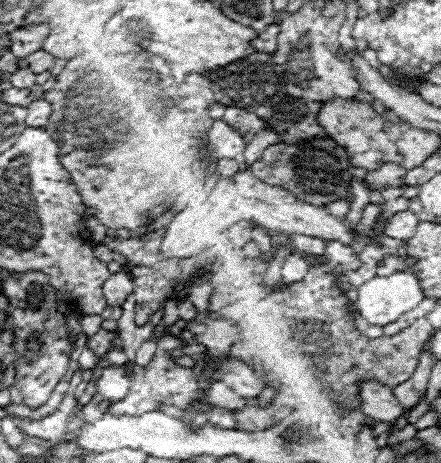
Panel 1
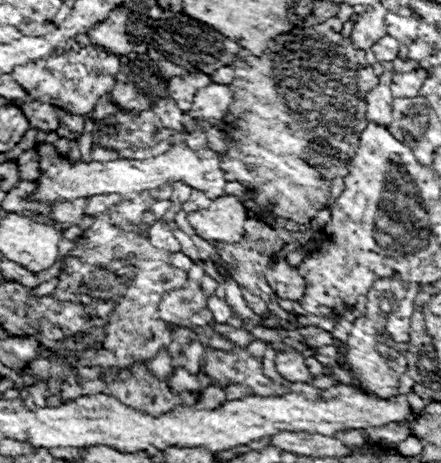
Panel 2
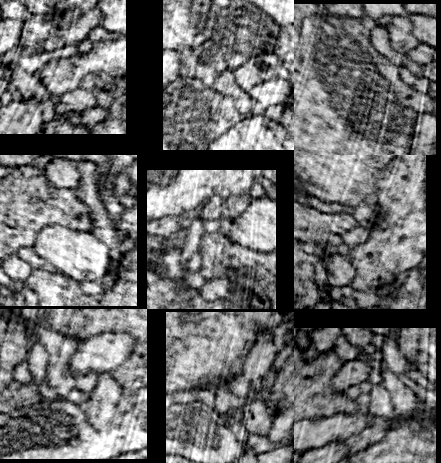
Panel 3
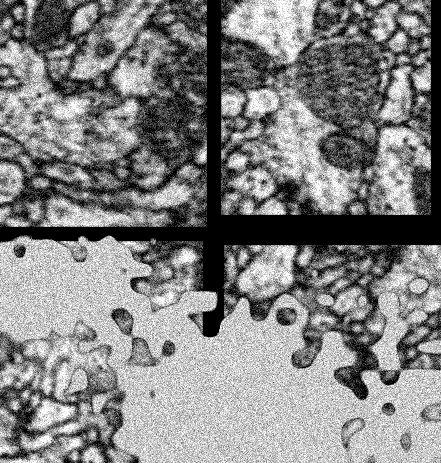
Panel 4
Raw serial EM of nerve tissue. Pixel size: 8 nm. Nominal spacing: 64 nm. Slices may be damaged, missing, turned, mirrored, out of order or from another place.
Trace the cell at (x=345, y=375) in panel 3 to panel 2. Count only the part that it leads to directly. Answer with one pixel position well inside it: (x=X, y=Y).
(x=292, y=365)

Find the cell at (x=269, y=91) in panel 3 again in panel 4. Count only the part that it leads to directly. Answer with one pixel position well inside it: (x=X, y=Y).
(x=264, y=101)

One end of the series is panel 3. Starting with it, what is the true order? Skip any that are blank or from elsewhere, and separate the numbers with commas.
3, 1, 2, 4

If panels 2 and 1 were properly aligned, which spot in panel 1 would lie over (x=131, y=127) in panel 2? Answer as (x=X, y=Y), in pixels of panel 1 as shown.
(x=293, y=166)

